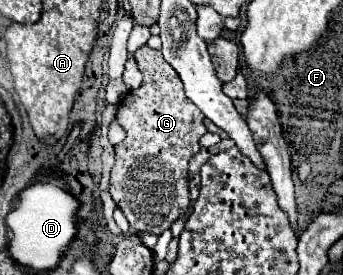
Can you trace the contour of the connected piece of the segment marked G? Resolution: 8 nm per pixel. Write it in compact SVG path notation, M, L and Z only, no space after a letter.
M142 46L136 52L136 62L138 62L138 68L140 68L144 80L142 80L142 86L136 90L130 90L118 106L116 120L126 130L126 138L114 148L116 164L112 168L110 194L134 230L160 236L190 206L188 160L200 150L198 138L202 134L206 134L206 126L204 126L202 112L196 108L196 104L192 104L186 98L182 84L180 84L180 76L174 72L174 68L170 64L166 64L160 50L150 50L148 46Z

